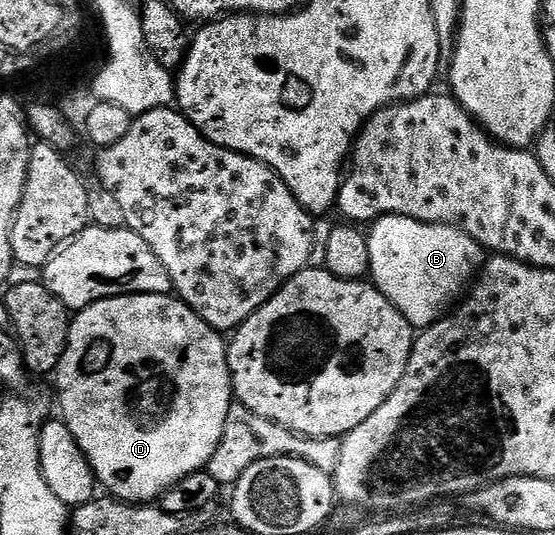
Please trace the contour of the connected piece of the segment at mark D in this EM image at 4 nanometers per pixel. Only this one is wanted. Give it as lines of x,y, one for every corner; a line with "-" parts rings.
176,295
168,296
116,296
110,300
95,302
90,308
82,308
72,317
69,325
69,337
63,358
55,373
57,392
61,395
60,415
65,425
71,430
75,442
79,442
79,450
93,467
98,485
108,495
116,496
118,500
127,500
131,504
147,504
160,501
169,488
173,488
183,478
202,471
221,445
225,430
231,421
229,411
235,408
235,393
233,376
229,372
229,354
227,340
222,333
207,323
207,321
190,308
184,300

